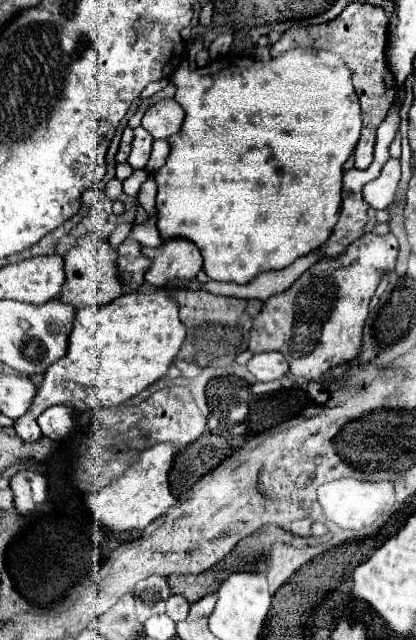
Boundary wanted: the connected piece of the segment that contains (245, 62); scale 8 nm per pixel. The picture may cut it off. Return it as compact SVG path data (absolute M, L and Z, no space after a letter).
M291 49L271 61L253 61L253 59L231 59L221 57L211 61L203 69L189 71L187 63L181 63L177 71L171 75L171 83L175 83L175 101L185 109L185 121L177 135L169 137L171 153L165 165L153 175L157 183L157 229L163 241L167 239L189 239L197 245L203 255L203 271L215 281L235 281L247 283L263 271L279 271L289 267L295 259L309 255L311 251L319 249L333 231L339 209L341 209L341 175L343 163L353 153L359 133L361 133L361 115L359 115L359 99L355 95L351 73L347 65L331 51L321 49Z

